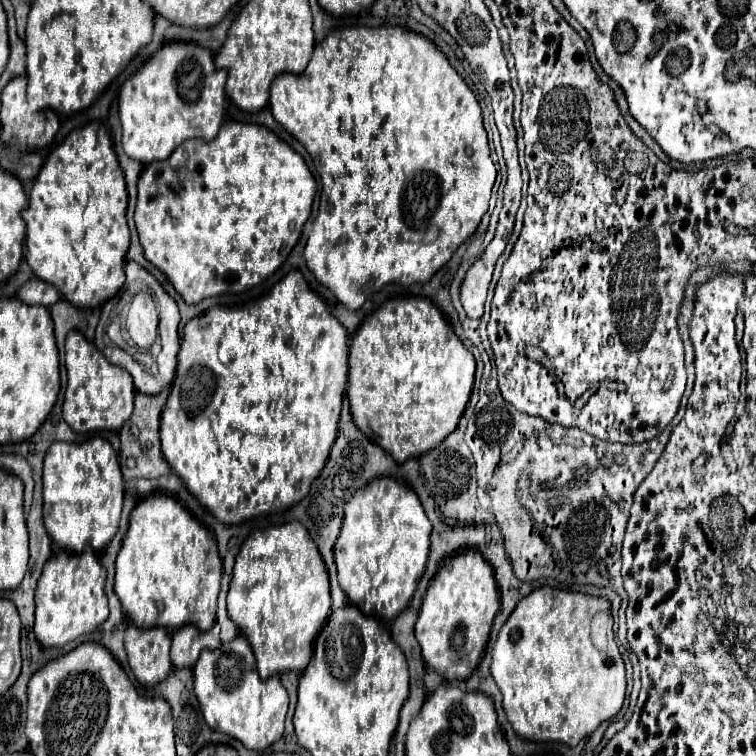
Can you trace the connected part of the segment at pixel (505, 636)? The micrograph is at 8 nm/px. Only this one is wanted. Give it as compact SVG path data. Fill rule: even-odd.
M540 587L530 595L520 599L508 621L498 633L492 651L492 677L502 691L504 711L514 727L514 731L528 741L560 741L568 747L576 747L584 737L588 737L602 721L614 717L624 701L626 691L626 671L618 645L614 643L614 633L610 625L602 631L600 647L594 645L590 625L600 611L610 611L610 603L602 597L590 597L584 593L570 593Z

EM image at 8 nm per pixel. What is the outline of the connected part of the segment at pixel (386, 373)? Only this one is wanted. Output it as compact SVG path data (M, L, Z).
M392 297L366 317L350 343L348 399L354 423L398 463L428 453L456 429L472 393L474 367L472 353L454 335L446 315L428 297Z

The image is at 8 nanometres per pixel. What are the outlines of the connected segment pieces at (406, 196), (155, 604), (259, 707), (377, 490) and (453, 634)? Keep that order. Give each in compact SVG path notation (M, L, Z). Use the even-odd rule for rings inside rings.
M382 25L382 27L344 27L330 31L324 41L314 47L314 55L300 75L282 73L272 81L270 87L270 109L274 119L292 133L310 153L316 171L322 179L322 195L320 209L316 217L316 231L310 233L304 259L308 269L316 275L316 279L326 285L342 305L348 309L358 309L366 301L368 295L380 291L386 283L402 283L410 285L416 281L430 279L442 265L448 263L452 253L464 243L480 225L484 213L488 211L488 199L492 185L496 181L496 169L488 151L488 137L482 127L482 109L476 101L476 95L468 89L464 79L456 73L456 69L448 63L446 55L424 35L414 33L410 29Z
M152 493L152 495L138 501L136 509L130 515L128 533L126 533L126 537L122 541L122 547L120 547L120 553L116 557L116 583L114 583L114 591L116 591L128 619L132 623L140 623L140 627L166 627L166 629L172 629L172 631L176 627L182 627L184 623L196 623L196 627L208 631L214 625L214 619L216 619L216 599L218 599L218 593L220 593L220 579L222 579L222 561L220 561L220 555L218 555L214 535L204 525L200 525L200 521L196 521L190 515L190 511L186 507L182 507L182 503L176 497L166 495L166 493Z
M244 635L220 645L216 651L202 651L194 667L194 693L202 715L212 731L222 731L254 751L268 749L284 733L288 693L278 675L260 679L252 647Z
M384 475L356 491L346 505L342 531L334 547L338 581L348 601L360 607L364 615L384 621L392 621L404 611L426 567L430 531L432 523L410 485Z
M462 549L462 553L448 557L432 577L414 625L426 665L436 669L446 681L466 681L480 663L498 611L498 585L482 553L476 549Z

